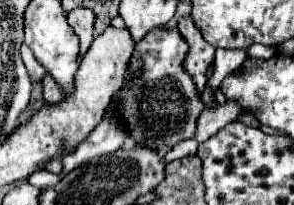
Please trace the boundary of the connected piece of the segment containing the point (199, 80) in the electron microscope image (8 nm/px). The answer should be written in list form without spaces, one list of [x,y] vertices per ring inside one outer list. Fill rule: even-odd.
[[[180,18],[178,30],[188,44],[188,52],[184,58],[184,70],[190,74],[190,78],[196,84],[198,94],[202,96],[202,92],[206,88],[208,68],[214,62],[214,46],[210,46],[202,40],[202,34],[196,30],[192,18]]]

